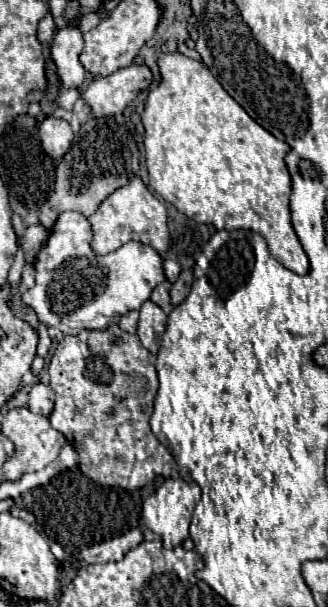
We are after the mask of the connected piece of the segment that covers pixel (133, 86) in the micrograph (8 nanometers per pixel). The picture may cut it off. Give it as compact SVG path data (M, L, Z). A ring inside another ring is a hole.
M131 65L109 77L97 77L81 93L81 97L95 117L117 115L137 97L141 89L147 89L149 83L151 71L145 65Z

